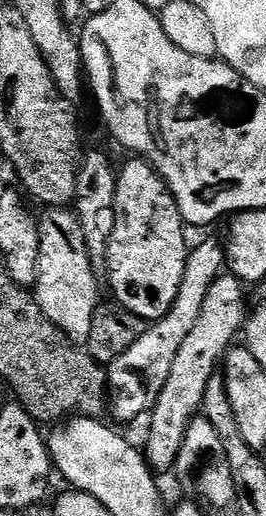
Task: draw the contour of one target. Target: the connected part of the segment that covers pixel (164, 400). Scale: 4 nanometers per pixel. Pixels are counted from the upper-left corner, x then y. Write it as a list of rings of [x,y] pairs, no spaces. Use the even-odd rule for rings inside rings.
[[[223,273],[211,281],[211,289],[207,289],[207,297],[203,300],[203,309],[199,309],[199,318],[191,333],[187,333],[183,345],[179,345],[171,373],[167,373],[167,385],[163,385],[163,393],[159,393],[153,410],[147,415],[149,432],[145,435],[143,454],[154,472],[172,472],[176,468],[183,437],[187,437],[187,425],[191,419],[198,418],[203,393],[207,393],[207,381],[218,374],[225,352],[234,346],[236,339],[233,338],[242,334],[247,322],[245,291],[246,284],[232,273]]]

